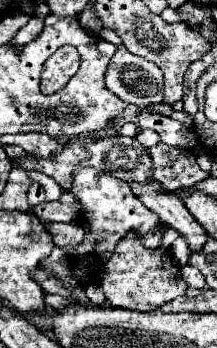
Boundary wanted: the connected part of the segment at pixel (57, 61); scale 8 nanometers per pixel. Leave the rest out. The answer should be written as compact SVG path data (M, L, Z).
M63 45L55 55L51 55L45 61L43 73L41 73L41 91L43 93L55 93L59 91L69 77L73 77L79 69L79 53L71 45Z

